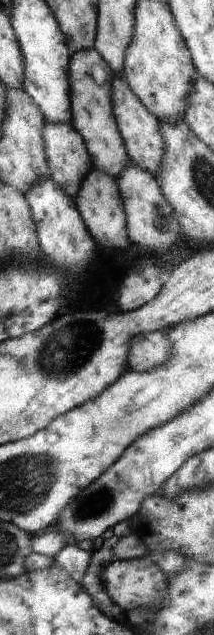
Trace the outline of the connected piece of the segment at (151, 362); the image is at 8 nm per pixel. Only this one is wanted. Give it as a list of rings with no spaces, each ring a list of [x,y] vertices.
[[[151,332],[133,339],[129,367],[134,372],[148,372],[171,359],[172,342],[163,332]]]

